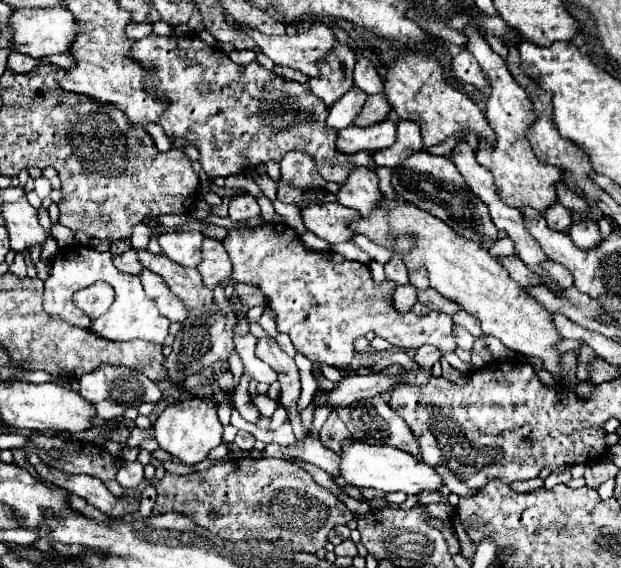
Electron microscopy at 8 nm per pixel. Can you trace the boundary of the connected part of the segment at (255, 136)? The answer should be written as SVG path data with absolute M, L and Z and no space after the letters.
M149 35L141 41L137 41L131 49L133 57L141 61L145 67L153 67L155 75L145 79L145 85L159 97L169 99L167 111L161 115L161 125L165 133L171 139L189 139L197 145L199 149L199 161L201 167L205 169L207 177L213 181L217 177L229 177L237 175L241 171L249 171L257 165L265 165L267 161L279 163L285 153L289 151L303 151L309 153L317 161L317 171L325 181L333 181L337 185L343 185L349 177L349 173L355 167L367 167L371 171L377 169L373 157L369 153L355 153L355 155L345 155L335 149L335 139L337 131L329 129L327 133L327 107L321 103L319 97L315 97L309 89L309 85L289 81L285 77L275 75L273 71L265 69L257 61L249 63L249 67L233 63L221 49L209 47L203 43L197 35L185 35L185 37L159 37L159 35Z

